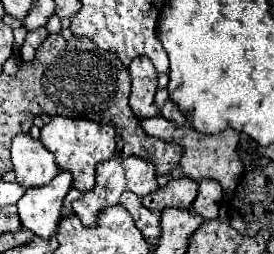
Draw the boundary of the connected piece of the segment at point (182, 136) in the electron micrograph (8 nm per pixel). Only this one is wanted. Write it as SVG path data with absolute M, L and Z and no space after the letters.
M156 115L156 117L150 117L150 119L142 119L140 123L142 123L142 129L148 135L152 135L156 139L162 139L162 141L168 141L168 143L184 145L184 155L180 159L180 167L182 167L186 177L190 177L194 181L216 179L218 183L222 183L224 193L230 193L236 187L238 179L242 177L244 163L242 163L242 159L238 155L238 143L240 143L238 131L226 129L226 131L220 131L218 135L202 135L202 133L194 131L188 125L178 127L178 125L170 123L168 119L162 119L162 115Z

